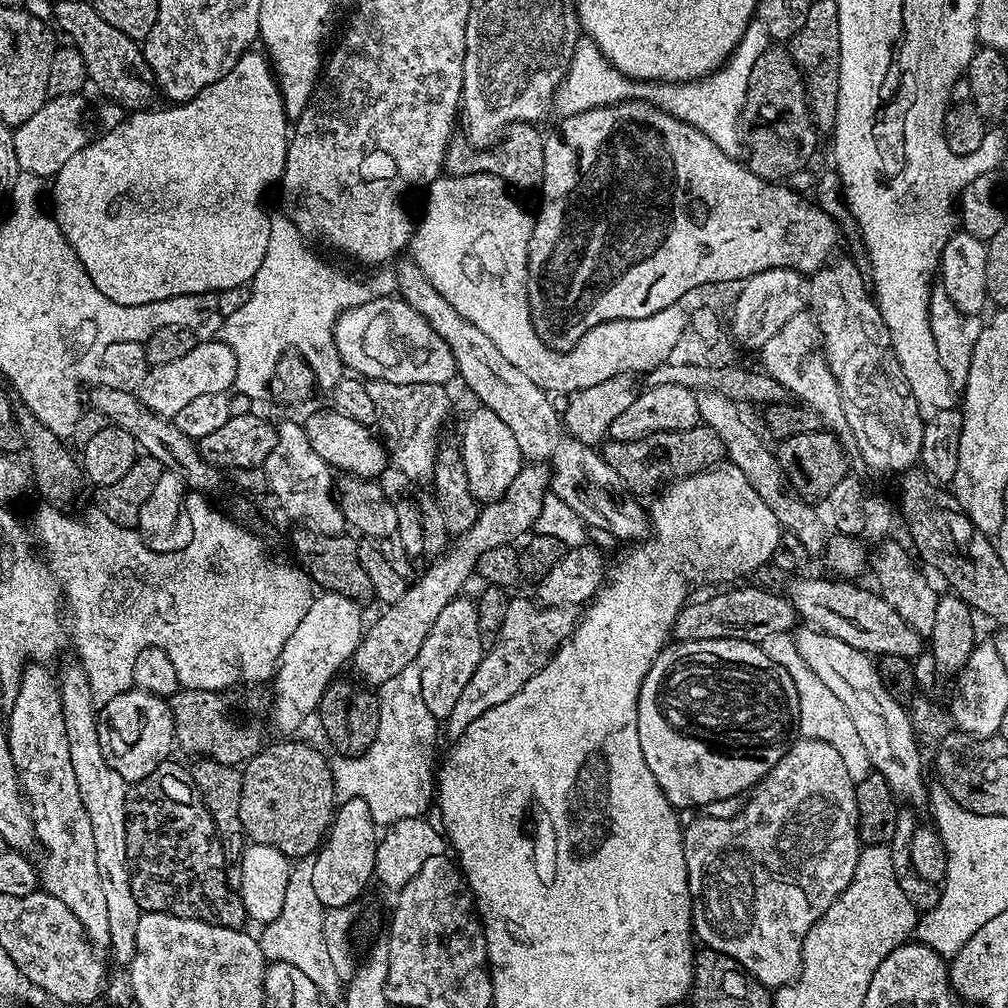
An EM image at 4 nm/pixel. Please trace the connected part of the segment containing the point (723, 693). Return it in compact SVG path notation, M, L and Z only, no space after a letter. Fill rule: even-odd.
M748 640L669 643L660 653L659 658L650 666L638 694L638 743L642 745L642 758L646 758L646 766L650 766L650 774L654 774L662 794L666 794L672 807L677 810L683 810L683 808L698 810L704 803L717 801L720 798L743 797L745 793L760 783L763 776L770 774L770 770L774 770L774 766L778 766L780 759L792 747L797 728L798 690L794 690L794 682L790 678L790 674L786 674L786 670L782 670L782 666L770 662L770 658L766 658L760 644L751 644Z

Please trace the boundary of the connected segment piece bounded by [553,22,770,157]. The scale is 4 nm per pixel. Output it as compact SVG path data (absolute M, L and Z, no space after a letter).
M759 23L749 24L744 36L737 42L728 61L716 72L701 80L683 82L661 82L659 80L632 80L629 76L617 75L612 84L614 69L609 60L598 50L598 46L586 35L580 35L574 46L574 58L570 58L568 72L553 96L553 107L560 110L561 117L584 113L588 109L601 108L613 101L645 100L658 110L702 130L718 150L727 156L739 157L742 152L742 121L740 115L746 102L746 86L750 86L750 70L754 62L770 46L770 37Z

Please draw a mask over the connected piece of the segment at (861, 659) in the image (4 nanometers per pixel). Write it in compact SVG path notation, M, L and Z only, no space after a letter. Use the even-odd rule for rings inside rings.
M800 627L794 632L798 654L802 654L806 666L810 666L810 670L814 670L814 674L818 674L818 678L822 678L826 687L838 697L838 702L846 706L846 714L850 714L850 722L854 722L854 727L858 729L858 738L862 738L862 746L866 746L866 754L872 760L873 769L886 778L897 801L920 804L924 800L925 803L930 792L926 784L924 788L924 760L916 745L917 731L909 709L905 705L904 709L900 705L903 703L882 682L873 657L854 650L854 646L846 646L846 642L818 628Z

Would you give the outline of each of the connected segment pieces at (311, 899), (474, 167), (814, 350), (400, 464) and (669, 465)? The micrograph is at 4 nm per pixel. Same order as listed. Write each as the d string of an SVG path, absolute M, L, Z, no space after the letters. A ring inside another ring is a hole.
M315 853L299 857L295 861L294 867L289 871L282 913L261 929L262 934L259 933L258 939L265 961L284 961L297 966L306 978L318 986L324 997L334 1002L343 995L344 984L342 980L340 982L339 965L332 961L324 938L325 909L314 891L315 861ZM304 864L308 864L308 872L304 872Z
M512 124L506 138L479 151L463 138L453 139L444 155L444 172L450 176L496 176L517 193L539 191L544 173L546 136L538 129L536 124Z
M801 310L794 314L794 318L790 318L790 322L786 322L786 326L782 326L782 330L778 330L774 338L770 338L770 342L758 349L758 356L759 367L767 376L783 386L785 393L792 395L793 392L797 401L807 404L817 412L821 425L840 440L844 455L849 458L859 457L860 451L854 442L850 422L846 422L846 410L842 410L842 394L838 390L838 382L824 353L824 339L820 336L811 311Z
M370 380L367 386L374 402L375 427L386 441L394 468L396 464L397 470L408 480L431 481L438 447L436 439L452 408L448 401L449 389L442 384L399 384L385 380Z
M697 426L690 430L649 432L648 435L637 440L609 439L603 445L602 455L604 461L614 469L614 474L622 478L628 491L641 494L640 492L655 493L661 487L660 480L671 482L680 480L683 476L707 472L709 468L714 468L721 463L726 453L722 438L713 428Z

